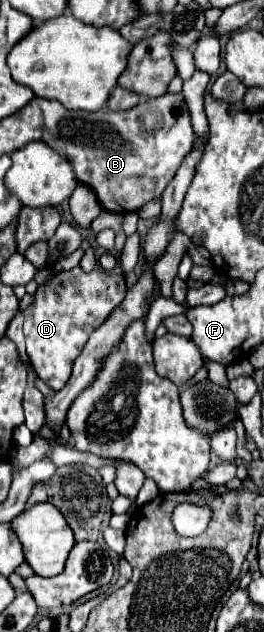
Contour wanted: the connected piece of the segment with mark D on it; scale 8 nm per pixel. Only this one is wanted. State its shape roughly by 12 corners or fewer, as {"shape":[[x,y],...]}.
{"shape":[[81,266],[39,286],[27,356],[57,392],[123,302],[121,272]]}

